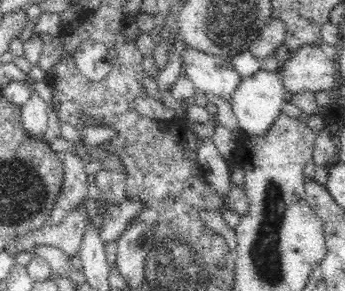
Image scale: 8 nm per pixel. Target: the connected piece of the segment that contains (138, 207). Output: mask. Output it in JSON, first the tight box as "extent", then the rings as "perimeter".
{"extent":[100,199,146,244],"perimeter":[[[123,199],[118,204],[109,206],[106,216],[100,226],[100,239],[102,243],[108,244],[117,241],[122,232],[129,225],[130,220],[134,220],[146,205],[142,201]]]}

